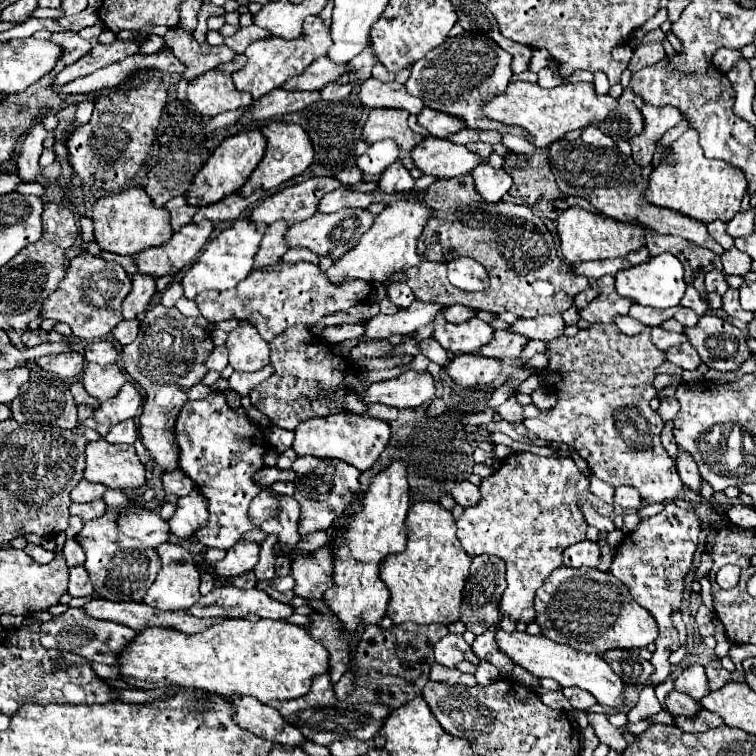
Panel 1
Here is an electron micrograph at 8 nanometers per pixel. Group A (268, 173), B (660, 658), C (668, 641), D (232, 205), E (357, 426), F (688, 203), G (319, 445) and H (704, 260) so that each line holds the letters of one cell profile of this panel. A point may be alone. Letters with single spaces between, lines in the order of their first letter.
A
B C
D
E G
F
H

